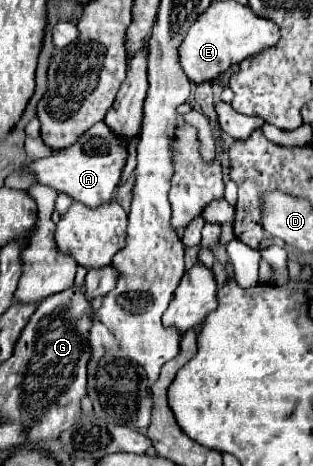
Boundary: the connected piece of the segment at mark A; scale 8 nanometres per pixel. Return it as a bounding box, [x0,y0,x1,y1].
[22,122,128,208]

